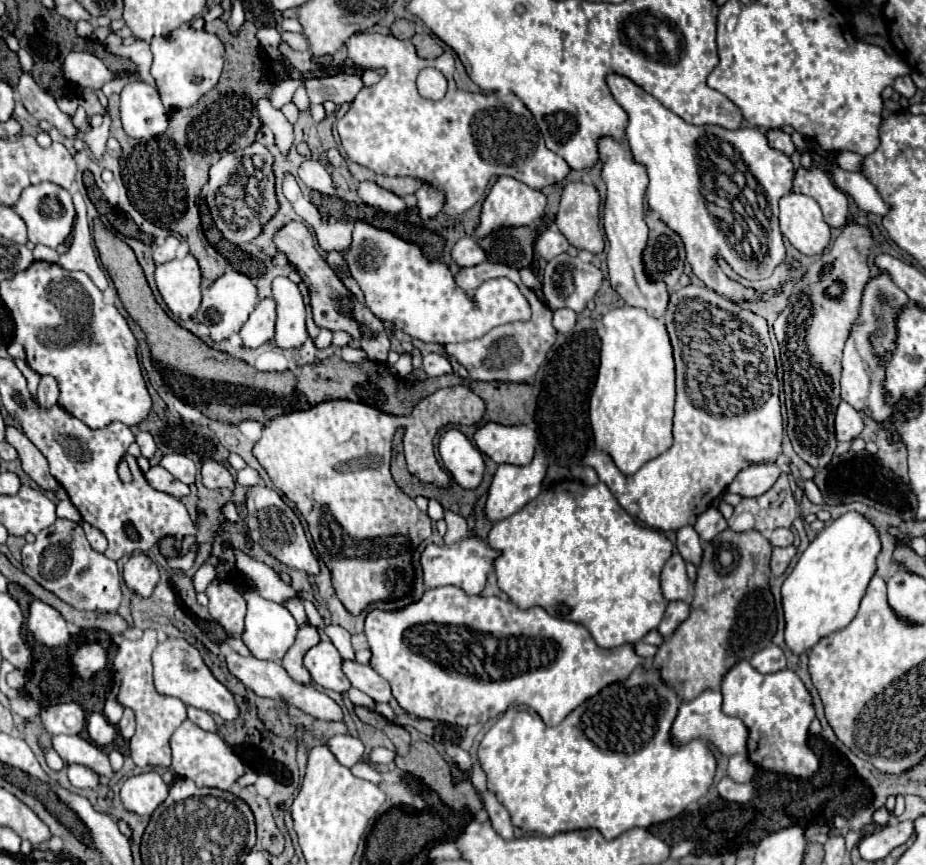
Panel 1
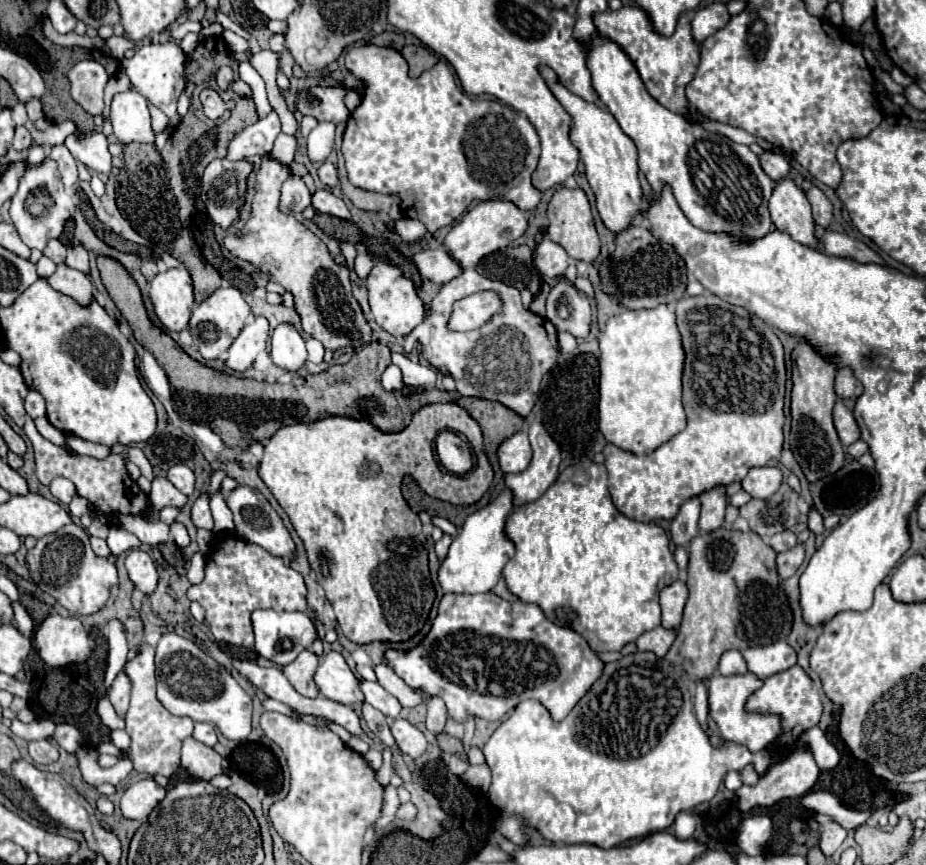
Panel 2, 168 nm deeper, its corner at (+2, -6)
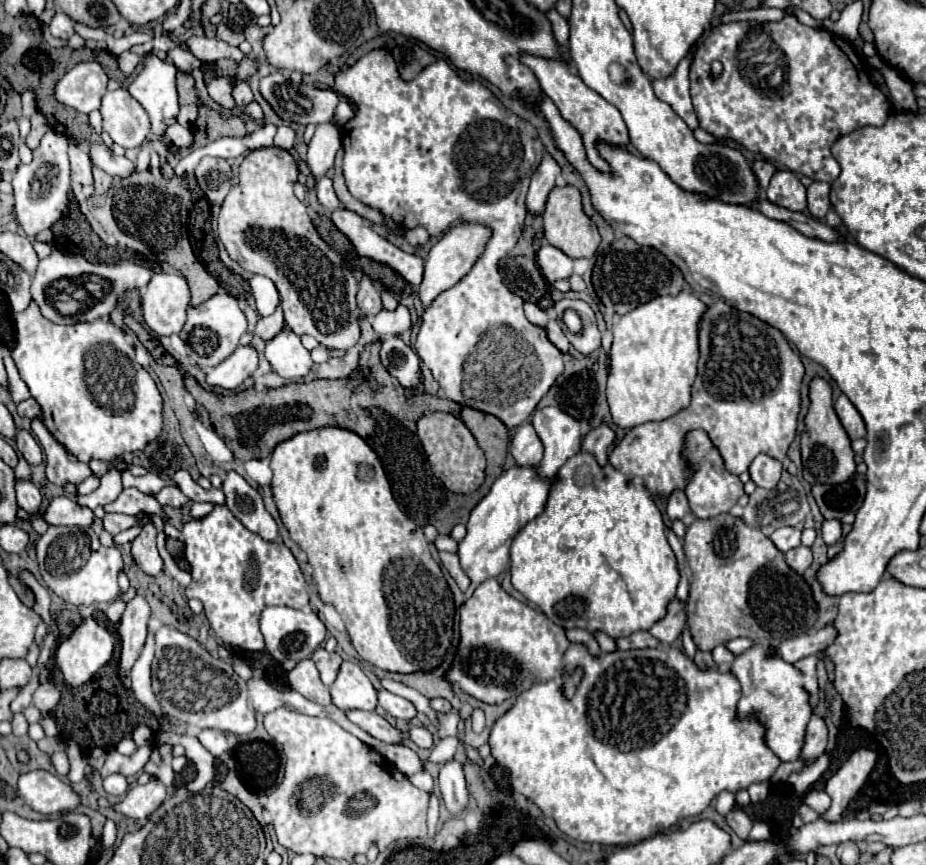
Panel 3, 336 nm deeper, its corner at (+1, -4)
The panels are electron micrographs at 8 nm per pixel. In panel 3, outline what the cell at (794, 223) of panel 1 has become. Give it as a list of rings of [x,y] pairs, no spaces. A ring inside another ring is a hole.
[[[778,171],[766,191],[770,203],[790,211],[806,211],[806,187],[792,171]]]

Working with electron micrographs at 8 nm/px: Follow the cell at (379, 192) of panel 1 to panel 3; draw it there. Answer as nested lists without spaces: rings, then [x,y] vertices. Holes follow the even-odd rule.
[[[420,225],[420,227],[414,227],[414,229],[408,229],[406,231],[406,235],[410,235],[410,237],[404,237],[410,245],[424,245],[426,241],[428,241],[428,231]]]

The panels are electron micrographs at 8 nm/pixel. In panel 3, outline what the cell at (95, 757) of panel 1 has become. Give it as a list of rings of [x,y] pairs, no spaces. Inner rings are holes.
[[[150,745],[146,747],[138,747],[132,755],[122,755],[118,751],[108,753],[108,759],[102,767],[102,779],[106,779],[112,773],[120,773],[124,777],[128,775],[136,775],[142,771],[142,767],[146,765],[146,759],[150,755]]]

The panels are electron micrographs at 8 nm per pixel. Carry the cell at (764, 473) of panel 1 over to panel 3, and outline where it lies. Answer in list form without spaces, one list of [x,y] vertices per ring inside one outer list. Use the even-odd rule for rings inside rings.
[[[758,455],[750,465],[750,479],[756,483],[756,487],[762,489],[774,489],[780,481],[782,463],[776,459],[770,459],[768,455]]]

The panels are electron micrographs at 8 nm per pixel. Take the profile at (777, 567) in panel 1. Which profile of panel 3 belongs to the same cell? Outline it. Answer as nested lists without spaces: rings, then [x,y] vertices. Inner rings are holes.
[[[800,545],[800,547],[794,547],[794,549],[786,551],[784,559],[786,559],[786,563],[790,565],[792,571],[796,571],[798,575],[802,575],[810,567],[810,563],[812,563],[812,553],[810,553],[808,547]]]

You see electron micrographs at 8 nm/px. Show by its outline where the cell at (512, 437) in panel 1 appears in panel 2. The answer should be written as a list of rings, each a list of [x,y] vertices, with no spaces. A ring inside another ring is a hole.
[[[517,431],[511,435],[497,451],[499,465],[503,473],[521,473],[527,469],[531,461],[531,445],[527,439],[527,431]]]

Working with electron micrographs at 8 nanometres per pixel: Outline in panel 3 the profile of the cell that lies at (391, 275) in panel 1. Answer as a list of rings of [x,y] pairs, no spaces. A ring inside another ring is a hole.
[[[398,303],[398,307],[394,311],[382,309],[378,315],[372,317],[372,327],[374,331],[384,339],[384,337],[392,337],[392,335],[402,335],[404,331],[408,331],[412,327],[410,321],[410,309],[404,307],[402,303]]]

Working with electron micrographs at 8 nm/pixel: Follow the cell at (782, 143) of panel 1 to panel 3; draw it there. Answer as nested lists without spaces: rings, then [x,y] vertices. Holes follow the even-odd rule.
[[[756,159],[756,161],[752,163],[752,167],[754,167],[754,173],[758,175],[758,181],[760,181],[762,191],[766,191],[770,179],[772,179],[774,173],[776,173],[776,167],[774,167],[770,161],[766,161],[766,159]]]

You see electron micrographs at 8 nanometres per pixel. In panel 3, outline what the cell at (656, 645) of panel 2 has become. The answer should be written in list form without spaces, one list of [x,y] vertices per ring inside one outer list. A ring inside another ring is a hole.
[[[636,631],[630,637],[622,637],[616,639],[618,649],[620,651],[628,651],[628,649],[646,649],[646,647],[658,647],[660,641],[656,637],[652,637],[648,631]]]

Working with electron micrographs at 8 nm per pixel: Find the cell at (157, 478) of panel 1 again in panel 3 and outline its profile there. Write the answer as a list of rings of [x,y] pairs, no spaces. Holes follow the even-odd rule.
[[[166,485],[164,489],[158,491],[156,495],[156,501],[160,505],[172,505],[172,507],[184,507],[188,503],[188,497],[182,495],[182,491],[174,485]]]

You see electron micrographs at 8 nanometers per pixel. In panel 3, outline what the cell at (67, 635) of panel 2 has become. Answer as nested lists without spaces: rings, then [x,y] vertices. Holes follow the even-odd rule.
[[[82,619],[82,623],[74,627],[74,631],[68,637],[60,639],[56,647],[56,665],[60,667],[64,681],[76,687],[86,683],[100,667],[104,667],[110,661],[112,651],[114,651],[112,635],[104,627],[100,627],[94,619]]]

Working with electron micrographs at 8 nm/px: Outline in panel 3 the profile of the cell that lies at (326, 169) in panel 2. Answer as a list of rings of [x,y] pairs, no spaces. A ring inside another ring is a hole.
[[[326,175],[320,177],[320,179],[318,179],[318,185],[316,185],[316,191],[318,191],[320,203],[326,207],[326,215],[328,215],[334,207],[340,205],[340,199],[338,199],[334,187],[332,187],[332,179],[330,179],[330,177],[326,177]]]

